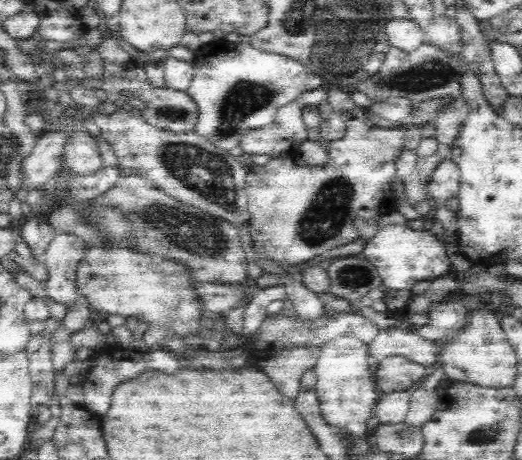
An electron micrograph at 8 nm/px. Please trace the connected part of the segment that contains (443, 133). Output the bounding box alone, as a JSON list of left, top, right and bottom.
[435,97,471,147]

